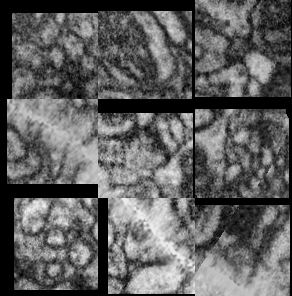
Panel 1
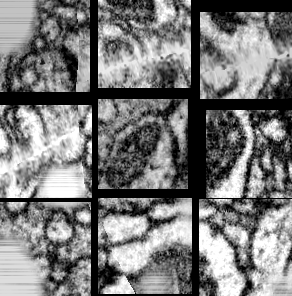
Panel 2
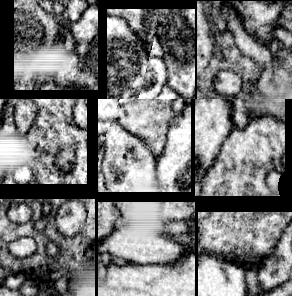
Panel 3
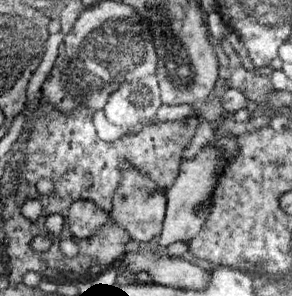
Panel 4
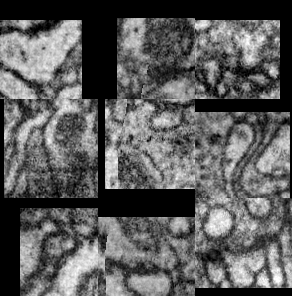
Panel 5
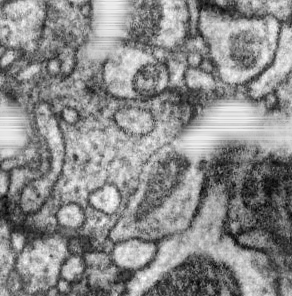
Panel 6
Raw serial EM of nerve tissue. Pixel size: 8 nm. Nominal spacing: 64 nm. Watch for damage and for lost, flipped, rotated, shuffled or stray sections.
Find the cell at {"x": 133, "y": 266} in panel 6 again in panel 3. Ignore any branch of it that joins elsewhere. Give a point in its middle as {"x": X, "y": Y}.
{"x": 138, "y": 244}

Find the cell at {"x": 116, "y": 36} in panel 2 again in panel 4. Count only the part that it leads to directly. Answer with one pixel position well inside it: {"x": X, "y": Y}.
{"x": 135, "y": 102}

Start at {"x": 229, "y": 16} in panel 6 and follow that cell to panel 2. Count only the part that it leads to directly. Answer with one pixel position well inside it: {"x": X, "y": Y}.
{"x": 230, "y": 41}

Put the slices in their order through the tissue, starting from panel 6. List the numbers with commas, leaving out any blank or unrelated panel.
6, 5, 2, 1, 3, 4

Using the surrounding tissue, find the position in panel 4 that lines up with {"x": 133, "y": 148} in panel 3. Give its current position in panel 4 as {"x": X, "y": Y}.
{"x": 144, "y": 177}

